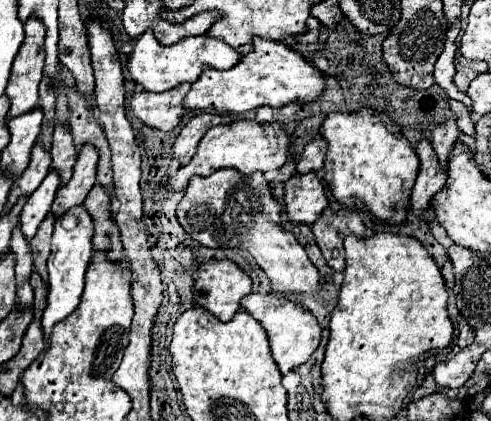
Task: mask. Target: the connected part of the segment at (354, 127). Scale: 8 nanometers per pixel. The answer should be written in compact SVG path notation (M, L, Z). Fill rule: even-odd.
M362 107L356 113L328 113L320 135L328 141L324 171L332 171L332 195L340 203L358 197L378 219L392 219L392 209L396 203L408 201L418 175L418 155L400 127L388 115Z

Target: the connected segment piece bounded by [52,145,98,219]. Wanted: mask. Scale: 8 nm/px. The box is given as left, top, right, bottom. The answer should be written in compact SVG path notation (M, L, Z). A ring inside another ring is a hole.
M84 145L78 153L72 179L58 189L56 199L52 203L52 215L56 219L64 215L68 209L84 203L86 195L94 187L96 163L98 163L98 151L92 145Z

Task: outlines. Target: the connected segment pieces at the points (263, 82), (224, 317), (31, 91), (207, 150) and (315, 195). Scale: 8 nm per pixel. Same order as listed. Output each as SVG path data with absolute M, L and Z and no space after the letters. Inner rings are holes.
M252 39L254 51L246 53L236 67L228 71L212 71L212 67L204 67L200 79L196 79L184 97L184 107L194 109L214 109L214 111L230 111L244 113L262 105L282 107L294 101L310 103L324 91L322 73L308 63L302 55L292 51L284 43Z
M210 259L198 267L192 287L196 305L202 305L220 321L228 321L240 309L240 299L252 291L252 279L230 259Z
M36 17L24 23L24 41L14 59L12 75L6 87L6 97L10 99L6 121L34 111L38 105L38 85L44 67L44 33L46 29Z
M242 119L228 125L216 125L202 137L194 159L190 159L188 165L182 165L178 173L174 177L168 177L160 187L164 191L182 191L188 185L190 177L194 175L206 177L220 167L232 167L244 175L250 175L254 171L266 173L272 169L280 169L286 161L286 153L288 153L288 137L286 137L286 131L278 123L262 125L256 121Z
M316 173L294 175L284 183L284 201L290 221L312 225L328 205L324 185Z

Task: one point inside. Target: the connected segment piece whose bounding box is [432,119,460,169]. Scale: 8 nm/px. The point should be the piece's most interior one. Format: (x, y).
(444, 135)

